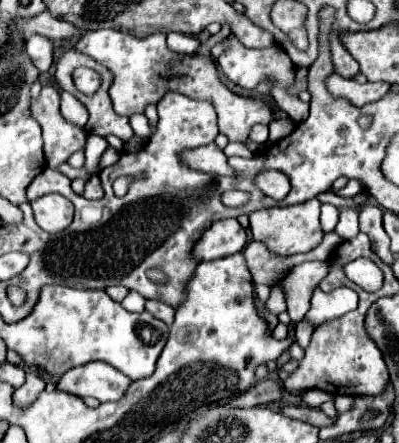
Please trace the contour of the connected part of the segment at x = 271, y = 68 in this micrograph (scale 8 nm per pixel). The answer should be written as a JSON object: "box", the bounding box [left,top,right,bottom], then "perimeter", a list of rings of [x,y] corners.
{"box":[217,36,309,122],"perimeter":[[[229,36],[229,48],[217,58],[219,60],[219,66],[223,70],[223,74],[235,82],[237,86],[241,88],[247,88],[247,90],[253,90],[257,84],[261,82],[267,82],[271,80],[271,96],[275,100],[275,104],[287,112],[287,116],[293,120],[293,122],[301,122],[309,116],[309,104],[303,104],[299,100],[299,96],[291,94],[289,92],[289,86],[293,86],[295,82],[295,64],[291,62],[291,58],[285,54],[283,48],[279,46],[271,46],[271,48],[263,48],[263,50],[251,50],[251,48],[245,48],[241,42],[235,40],[235,36]]]}

